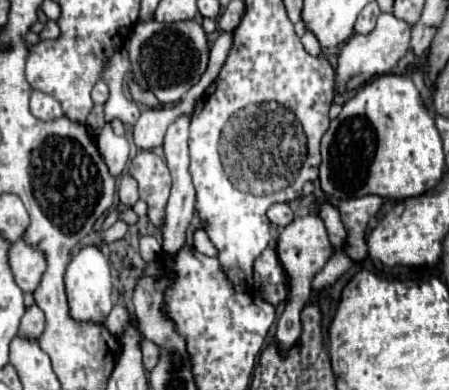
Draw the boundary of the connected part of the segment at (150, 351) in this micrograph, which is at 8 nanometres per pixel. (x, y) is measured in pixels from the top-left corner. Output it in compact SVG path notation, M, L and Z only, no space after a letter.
M142 341L140 343L140 349L142 349L142 363L144 363L144 369L146 371L152 371L156 361L158 361L158 349L156 345L152 345L152 341Z

